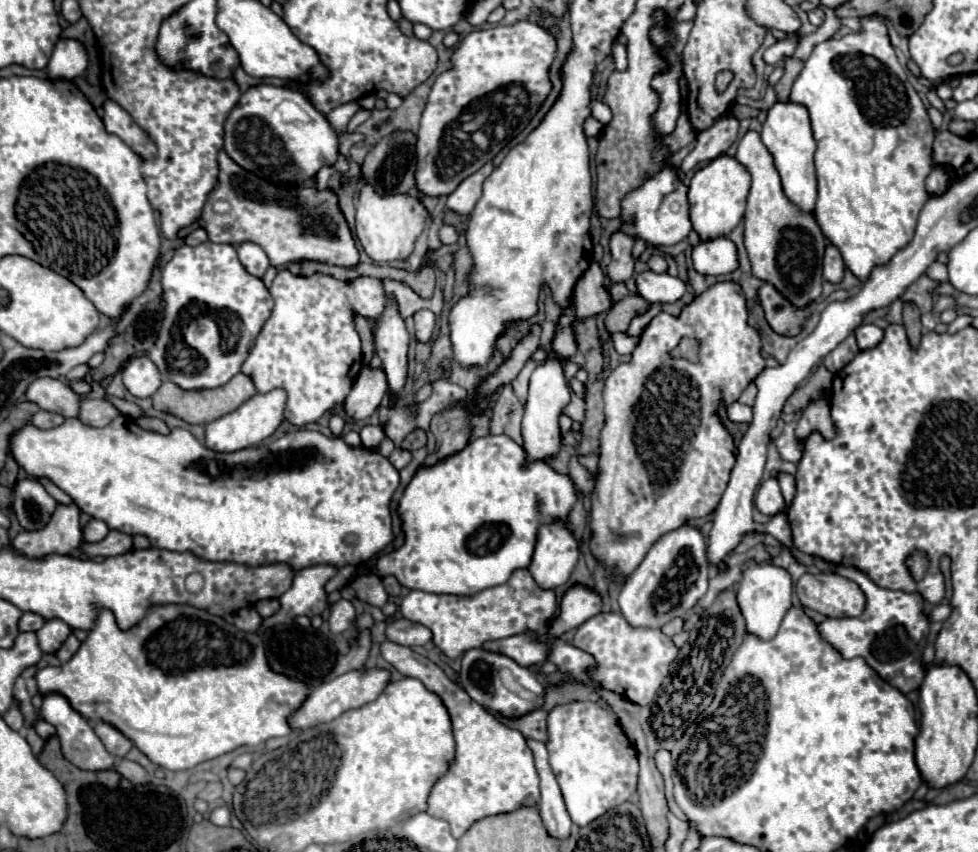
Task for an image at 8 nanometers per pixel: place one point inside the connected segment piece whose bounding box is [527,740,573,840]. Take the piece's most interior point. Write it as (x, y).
(553, 813)

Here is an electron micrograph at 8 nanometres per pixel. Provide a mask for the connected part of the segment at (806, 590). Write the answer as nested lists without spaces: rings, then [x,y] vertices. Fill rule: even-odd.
[[[803,574],[797,582],[797,596],[805,608],[829,618],[861,616],[865,594],[861,588],[839,574]]]

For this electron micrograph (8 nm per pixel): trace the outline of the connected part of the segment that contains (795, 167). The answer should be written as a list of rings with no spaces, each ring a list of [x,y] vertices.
[[[789,102],[773,104],[773,108],[767,112],[767,120],[761,130],[761,140],[773,156],[773,164],[781,176],[785,196],[801,212],[813,212],[817,200],[817,176],[813,172],[815,140],[811,134],[809,112],[805,112],[805,108],[801,108],[799,104],[789,104]]]

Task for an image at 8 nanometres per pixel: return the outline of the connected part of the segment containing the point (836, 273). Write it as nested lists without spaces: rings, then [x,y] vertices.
[[[829,244],[823,258],[823,278],[831,284],[839,284],[843,280],[843,272],[845,272],[845,264],[841,254],[833,244]]]

